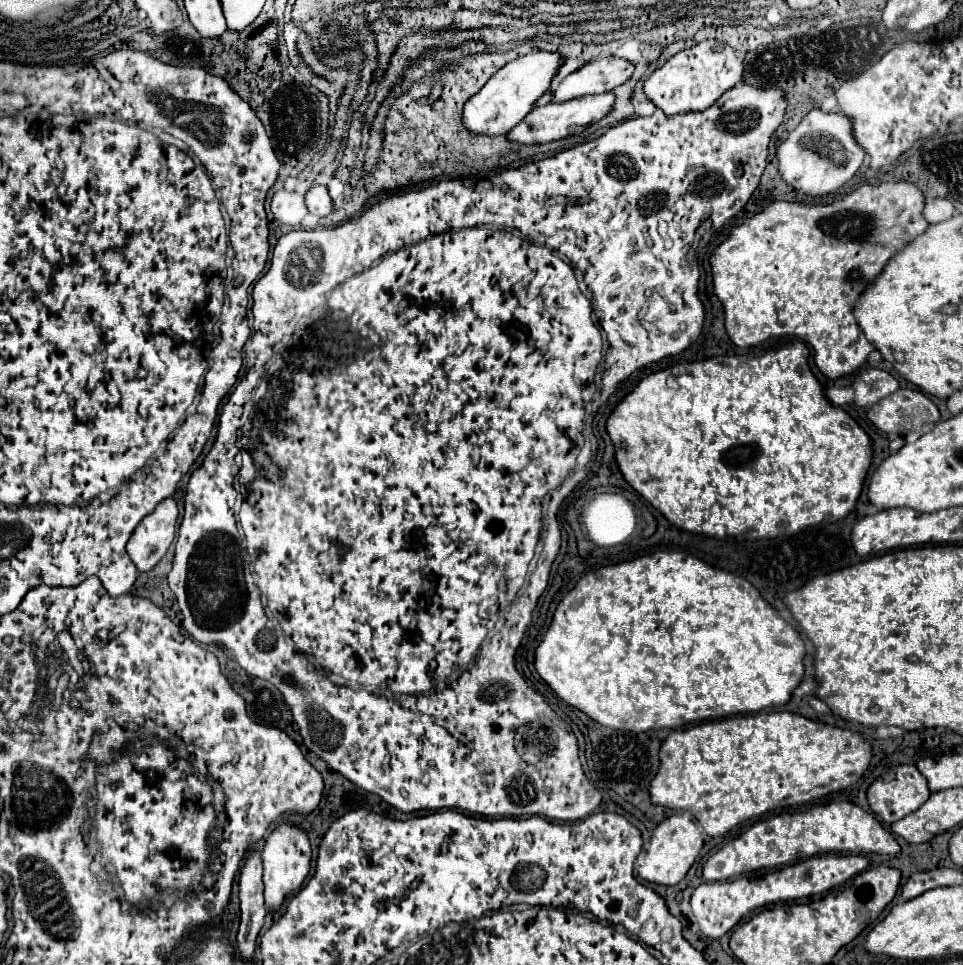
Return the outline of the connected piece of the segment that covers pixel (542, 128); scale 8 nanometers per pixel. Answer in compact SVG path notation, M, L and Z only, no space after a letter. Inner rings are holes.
M600 93L600 95L586 95L580 99L570 99L564 103L548 103L544 107L532 109L522 121L520 125L516 125L506 139L512 143L520 143L520 145L542 145L542 143L550 143L550 141L558 141L564 139L568 135L580 133L584 127L588 127L590 123L600 121L612 107L614 101L614 93Z

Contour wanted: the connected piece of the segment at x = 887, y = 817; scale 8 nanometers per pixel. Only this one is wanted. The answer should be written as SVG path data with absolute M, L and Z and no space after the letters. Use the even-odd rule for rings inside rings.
M900 765L896 779L884 783L882 779L874 781L868 789L870 809L886 823L900 821L908 813L920 809L928 799L928 783L916 765Z

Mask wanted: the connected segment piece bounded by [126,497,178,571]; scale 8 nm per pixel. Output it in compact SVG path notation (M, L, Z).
M168 497L136 527L126 549L138 571L154 569L166 555L170 543L176 537L176 519L178 505L172 497Z

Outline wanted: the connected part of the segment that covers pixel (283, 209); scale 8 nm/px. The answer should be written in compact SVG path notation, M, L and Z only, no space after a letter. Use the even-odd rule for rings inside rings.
M280 189L274 193L270 211L272 211L274 219L278 219L284 225L292 225L292 227L298 227L308 213L304 197L298 193L290 193L286 189Z

